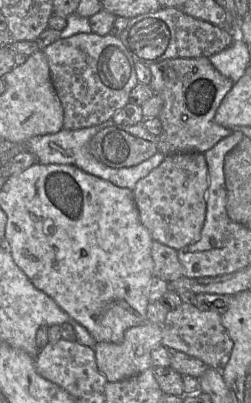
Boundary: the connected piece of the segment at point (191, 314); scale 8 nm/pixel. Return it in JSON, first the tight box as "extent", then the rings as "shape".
{"extent":[161,303,233,370],"shape":[[[182,303],[168,311],[162,325],[161,344],[170,351],[180,351],[203,361],[209,368],[222,370],[228,363],[233,341],[221,322],[221,315],[201,310],[194,304]]]}

